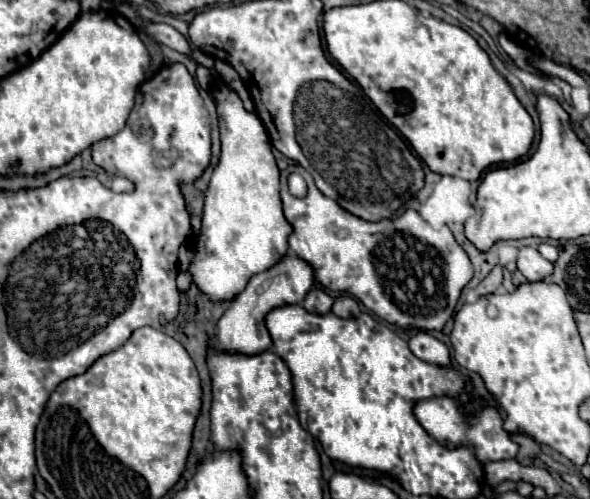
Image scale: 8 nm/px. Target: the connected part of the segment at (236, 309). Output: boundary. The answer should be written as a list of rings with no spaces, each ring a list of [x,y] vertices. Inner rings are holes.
[[[286,254],[278,264],[250,278],[246,288],[230,302],[222,318],[218,320],[216,330],[216,346],[226,352],[242,352],[242,354],[258,354],[272,346],[270,334],[264,326],[264,316],[286,304],[300,304],[306,292],[314,286],[314,268],[296,254]]]

